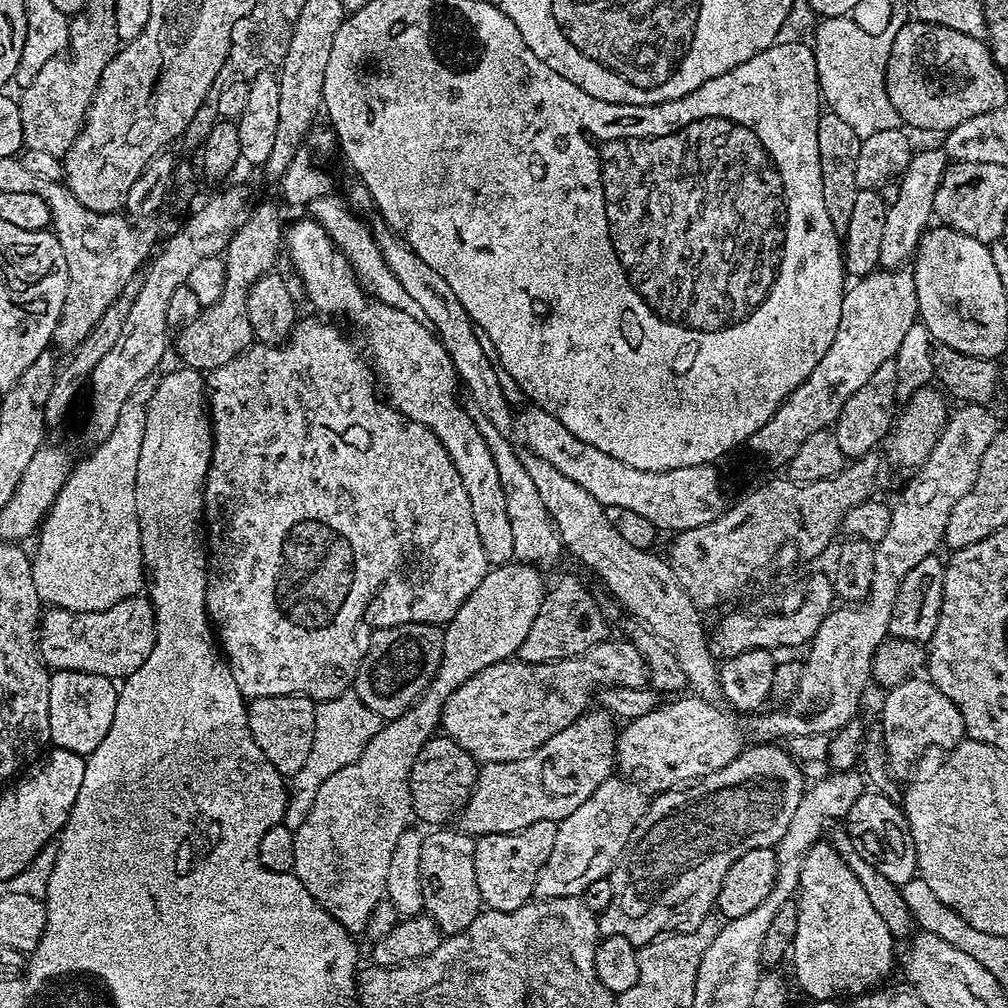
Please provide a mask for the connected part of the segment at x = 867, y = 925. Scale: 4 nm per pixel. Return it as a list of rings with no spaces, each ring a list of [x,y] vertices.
[[[817,842],[802,866],[798,934],[794,934],[790,953],[790,964],[792,960],[805,994],[813,1001],[835,1000],[875,989],[892,972],[892,943],[892,932],[870,906],[870,897],[854,870],[831,843]]]

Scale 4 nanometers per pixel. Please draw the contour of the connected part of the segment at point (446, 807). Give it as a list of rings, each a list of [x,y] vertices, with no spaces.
[[[447,734],[433,735],[432,739],[422,746],[418,758],[414,758],[412,773],[408,779],[410,794],[412,795],[412,810],[417,821],[424,821],[433,826],[443,825],[457,814],[464,811],[466,802],[472,793],[472,787],[476,785],[476,773],[478,771],[478,761],[462,747],[457,740],[453,740]]]

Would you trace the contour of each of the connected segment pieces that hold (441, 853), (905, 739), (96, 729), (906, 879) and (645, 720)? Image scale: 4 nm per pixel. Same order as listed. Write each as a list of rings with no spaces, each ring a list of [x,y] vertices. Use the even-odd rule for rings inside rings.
[[[452,826],[437,827],[423,842],[420,874],[422,898],[427,915],[435,920],[444,936],[453,936],[455,932],[461,932],[472,927],[474,918],[481,915],[482,901],[478,890],[478,874],[474,874],[476,840],[463,830],[448,827]]]
[[[909,678],[903,680],[902,683],[895,684],[892,688],[887,689],[886,692],[888,697],[884,700],[884,724],[882,723],[882,731],[887,740],[888,759],[893,765],[912,764],[927,748],[951,750],[966,736],[962,714],[958,710],[958,706],[954,706],[954,702],[950,702],[950,698],[946,698],[946,694],[942,694],[942,690],[935,688],[931,680],[927,678],[916,679]]]
[[[53,671],[50,682],[50,734],[49,741],[62,750],[70,750],[85,758],[98,750],[98,742],[106,738],[114,722],[114,706],[118,688],[109,677],[89,672]]]
[[[876,790],[865,791],[850,806],[846,817],[846,831],[852,843],[859,848],[862,858],[890,878],[897,886],[908,885],[917,875],[916,852],[912,848],[912,836],[908,833],[908,819],[904,817],[903,807],[897,801],[883,796]]]
[[[684,694],[679,698],[669,700],[672,700],[669,704],[661,703],[648,714],[629,719],[619,729],[616,740],[616,758],[619,771],[637,772],[638,775],[644,776],[645,782],[652,788],[676,790],[726,766],[741,752],[736,744],[744,748],[746,740],[740,733],[739,726],[732,721],[733,713],[731,711],[723,712],[719,708],[721,706],[719,703],[704,700],[695,694]]]

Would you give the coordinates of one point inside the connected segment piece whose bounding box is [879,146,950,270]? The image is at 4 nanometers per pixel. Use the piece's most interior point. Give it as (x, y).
(906, 222)

